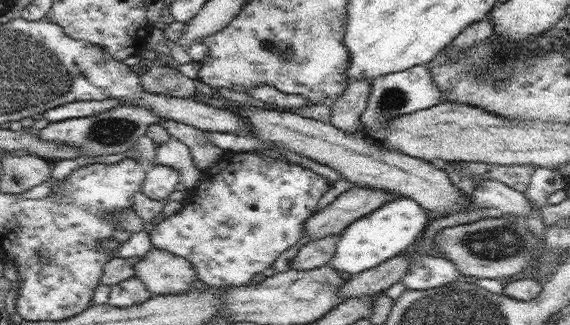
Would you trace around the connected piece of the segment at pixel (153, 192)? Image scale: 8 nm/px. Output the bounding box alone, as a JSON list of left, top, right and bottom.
[142,164,181,200]

